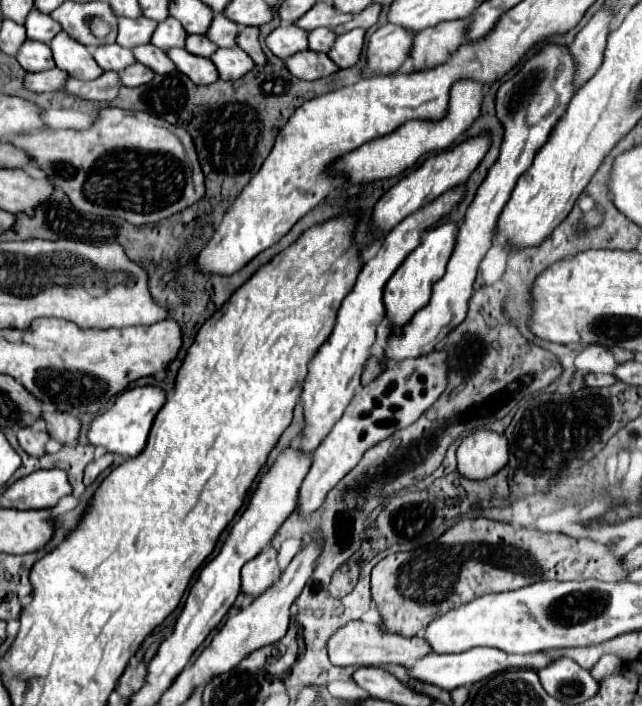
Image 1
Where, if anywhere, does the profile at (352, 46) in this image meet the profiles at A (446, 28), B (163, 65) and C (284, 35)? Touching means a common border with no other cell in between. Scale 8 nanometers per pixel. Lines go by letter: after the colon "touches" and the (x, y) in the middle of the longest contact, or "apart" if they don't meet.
A: apart
B: apart
C: apart

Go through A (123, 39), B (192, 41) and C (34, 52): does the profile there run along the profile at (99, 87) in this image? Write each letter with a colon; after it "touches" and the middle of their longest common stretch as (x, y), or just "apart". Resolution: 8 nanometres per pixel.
A: apart
B: apart
C: apart

